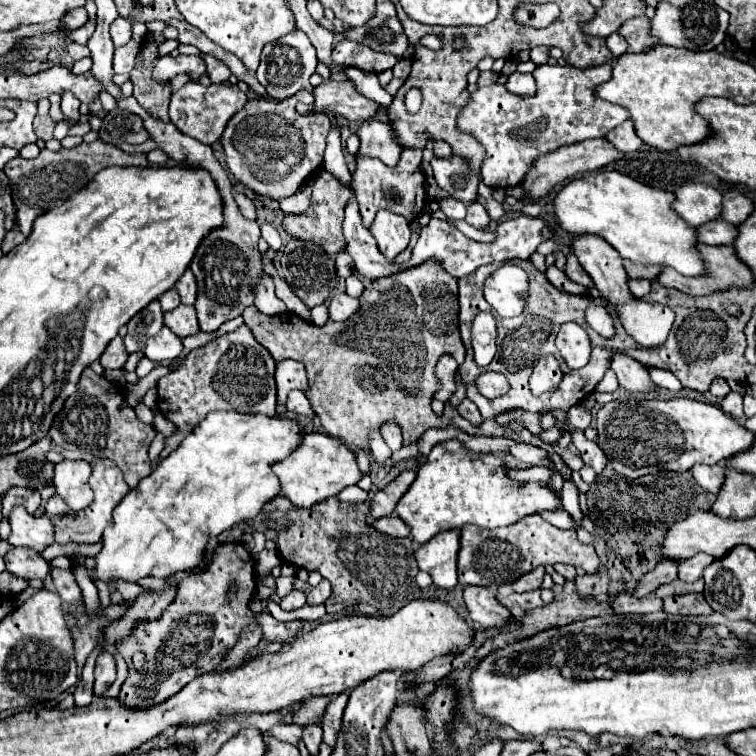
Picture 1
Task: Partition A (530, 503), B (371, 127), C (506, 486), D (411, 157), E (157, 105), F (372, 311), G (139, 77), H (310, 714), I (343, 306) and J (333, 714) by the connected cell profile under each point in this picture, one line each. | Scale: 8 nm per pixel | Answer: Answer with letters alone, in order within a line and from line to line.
A C
B
D
E G
F
H
I
J

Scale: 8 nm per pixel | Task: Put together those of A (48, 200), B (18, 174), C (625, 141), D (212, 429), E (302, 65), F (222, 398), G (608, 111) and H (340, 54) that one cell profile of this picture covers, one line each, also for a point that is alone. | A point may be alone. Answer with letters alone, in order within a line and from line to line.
A B
C
D
E
F
G
H

